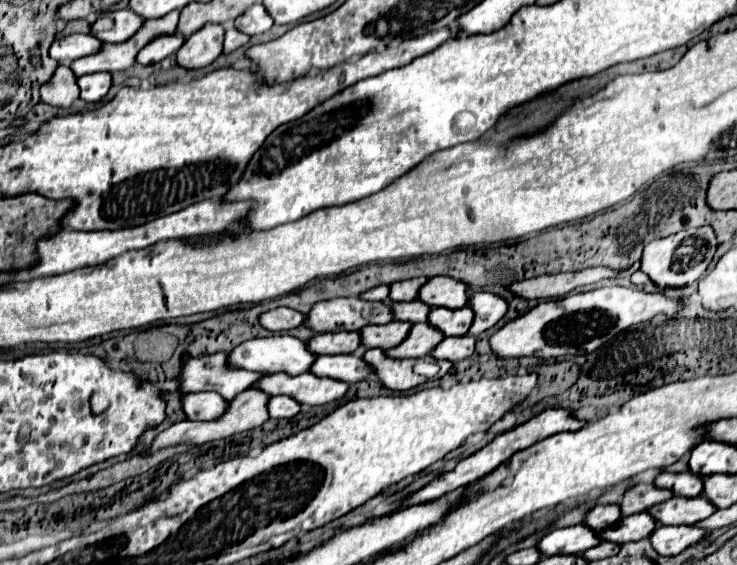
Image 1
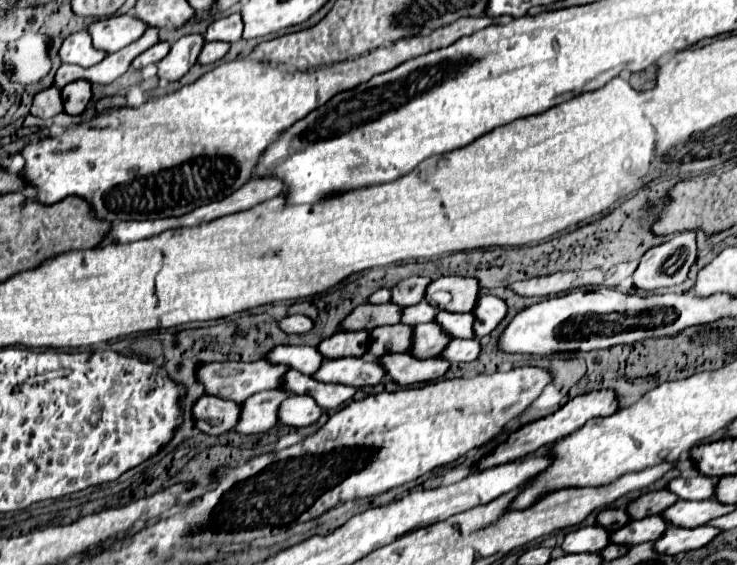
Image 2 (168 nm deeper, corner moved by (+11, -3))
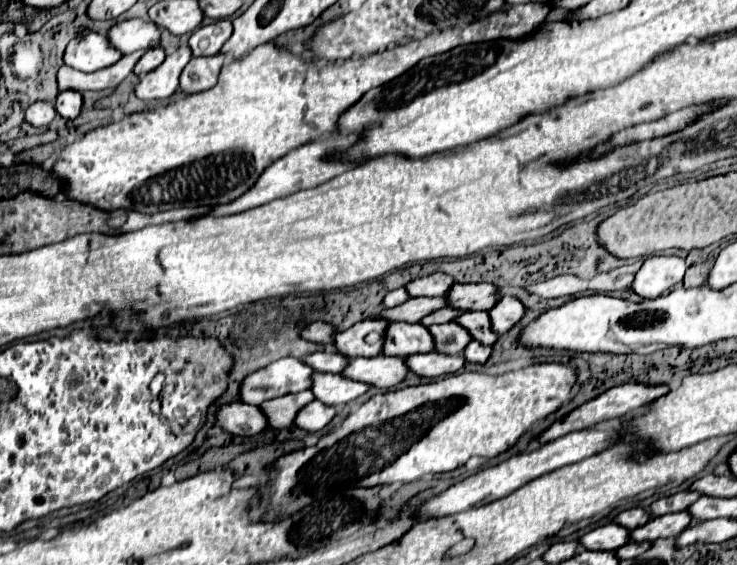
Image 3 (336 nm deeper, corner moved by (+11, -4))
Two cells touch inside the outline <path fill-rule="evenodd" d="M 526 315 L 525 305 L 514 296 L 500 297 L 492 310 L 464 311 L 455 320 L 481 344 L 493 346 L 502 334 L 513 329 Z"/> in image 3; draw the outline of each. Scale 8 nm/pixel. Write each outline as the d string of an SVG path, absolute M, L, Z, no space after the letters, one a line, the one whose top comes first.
M514 296L500 297L500 301L492 310L488 310L491 325L497 335L505 334L513 329L526 315L525 305Z
M464 311L455 322L467 329L475 340L484 345L493 346L497 339L501 337L493 330L488 311Z

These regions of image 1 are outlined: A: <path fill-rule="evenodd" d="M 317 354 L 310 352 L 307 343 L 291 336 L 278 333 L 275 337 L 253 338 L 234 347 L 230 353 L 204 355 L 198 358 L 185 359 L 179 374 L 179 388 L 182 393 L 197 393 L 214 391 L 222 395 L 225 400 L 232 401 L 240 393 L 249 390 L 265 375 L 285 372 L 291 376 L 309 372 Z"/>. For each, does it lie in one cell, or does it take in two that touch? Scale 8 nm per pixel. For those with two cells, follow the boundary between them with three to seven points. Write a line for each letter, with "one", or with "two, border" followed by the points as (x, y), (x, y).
A: two, border (228, 353), (227, 361), (235, 368), (248, 369), (265, 374)

